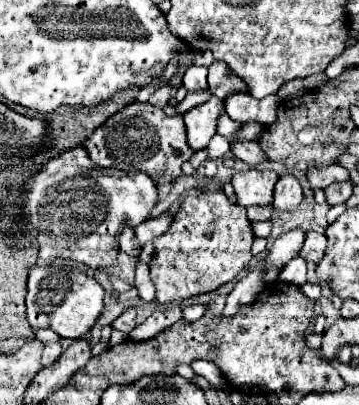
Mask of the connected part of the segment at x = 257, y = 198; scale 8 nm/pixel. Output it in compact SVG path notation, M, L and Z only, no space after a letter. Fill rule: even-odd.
M249 169L241 171L233 177L231 185L237 195L237 203L241 207L267 207L273 201L273 187L277 183L279 175L273 171L259 171L259 169Z

